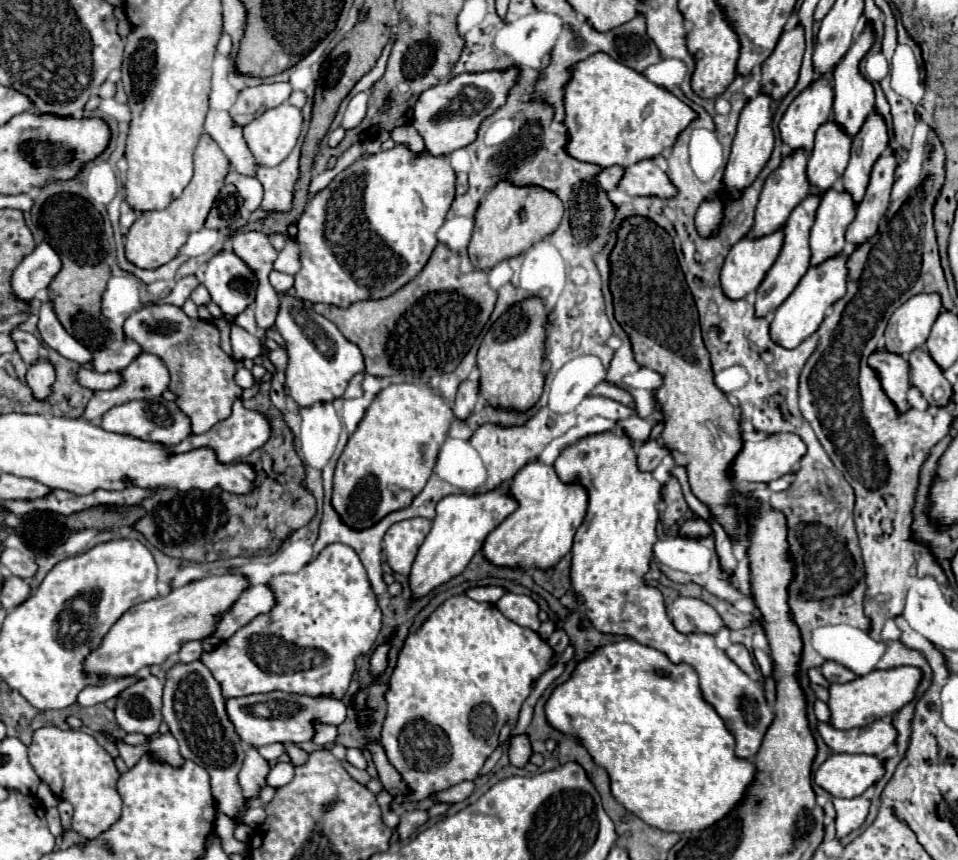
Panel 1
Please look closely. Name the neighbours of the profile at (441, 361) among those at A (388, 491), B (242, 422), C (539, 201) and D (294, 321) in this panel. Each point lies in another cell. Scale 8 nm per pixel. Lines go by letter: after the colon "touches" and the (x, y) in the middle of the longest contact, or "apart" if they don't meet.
A: touches (409, 382)
B: apart
C: touches (478, 270)
D: touches (342, 334)

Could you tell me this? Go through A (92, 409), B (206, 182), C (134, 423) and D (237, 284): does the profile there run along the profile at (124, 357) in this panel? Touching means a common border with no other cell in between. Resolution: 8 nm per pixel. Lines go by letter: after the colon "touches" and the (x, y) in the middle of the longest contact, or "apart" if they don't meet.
A: touches (129, 363)
B: apart
C: apart
D: apart

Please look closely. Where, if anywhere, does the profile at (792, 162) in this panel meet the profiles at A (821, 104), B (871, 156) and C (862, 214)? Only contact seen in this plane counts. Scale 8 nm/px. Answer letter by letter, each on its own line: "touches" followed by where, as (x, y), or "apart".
A: touches (799, 149)
B: apart
C: apart

